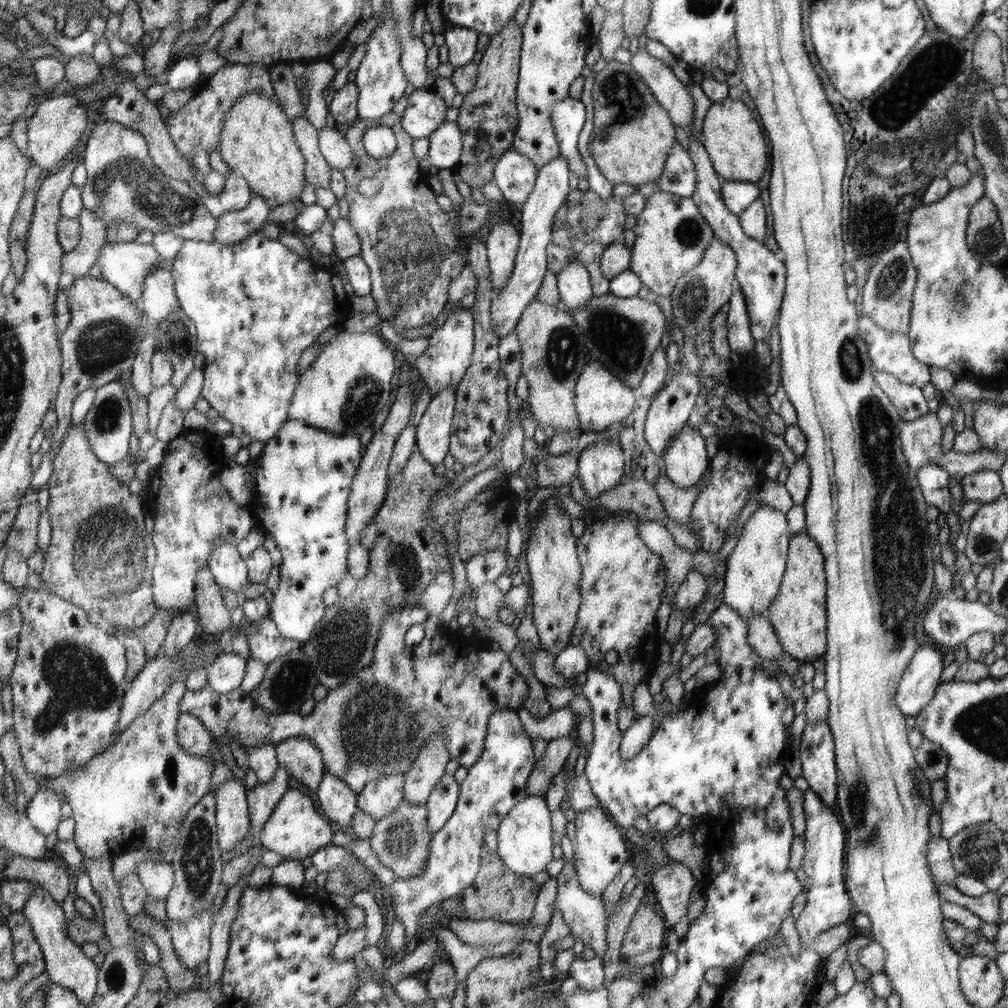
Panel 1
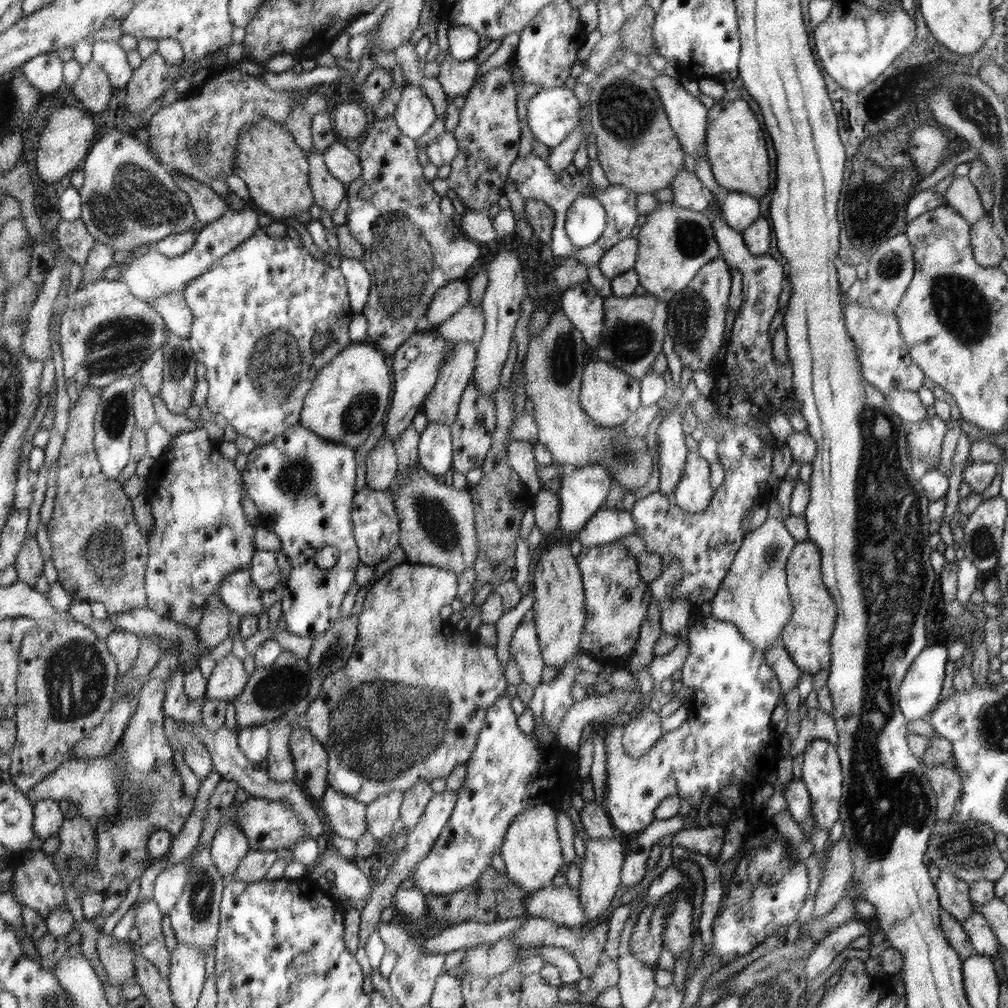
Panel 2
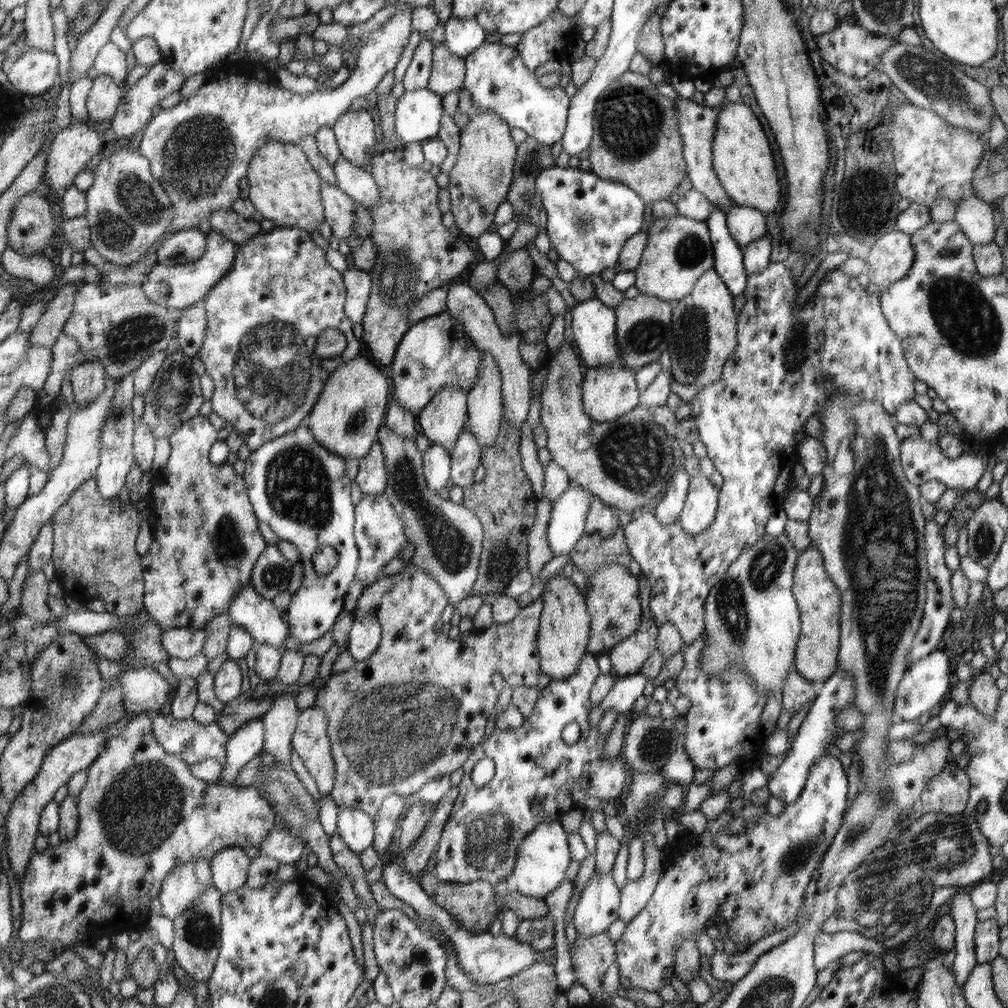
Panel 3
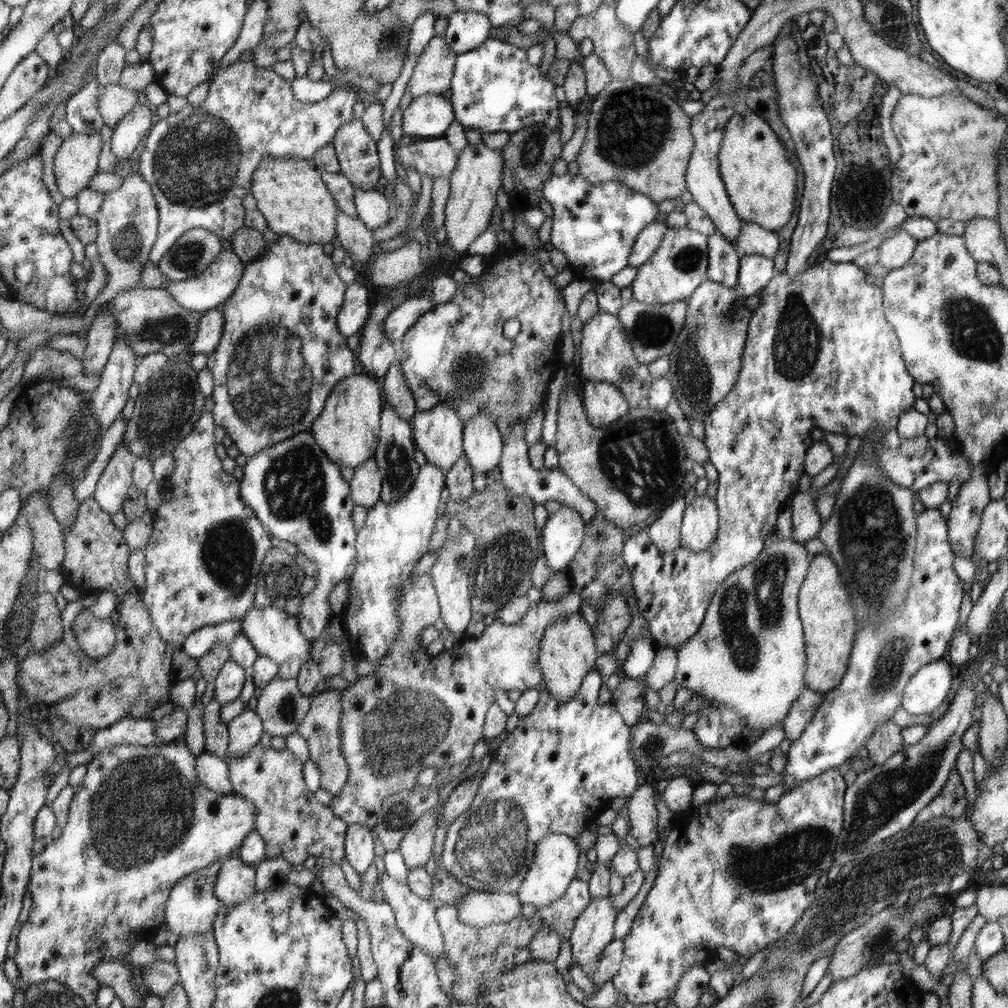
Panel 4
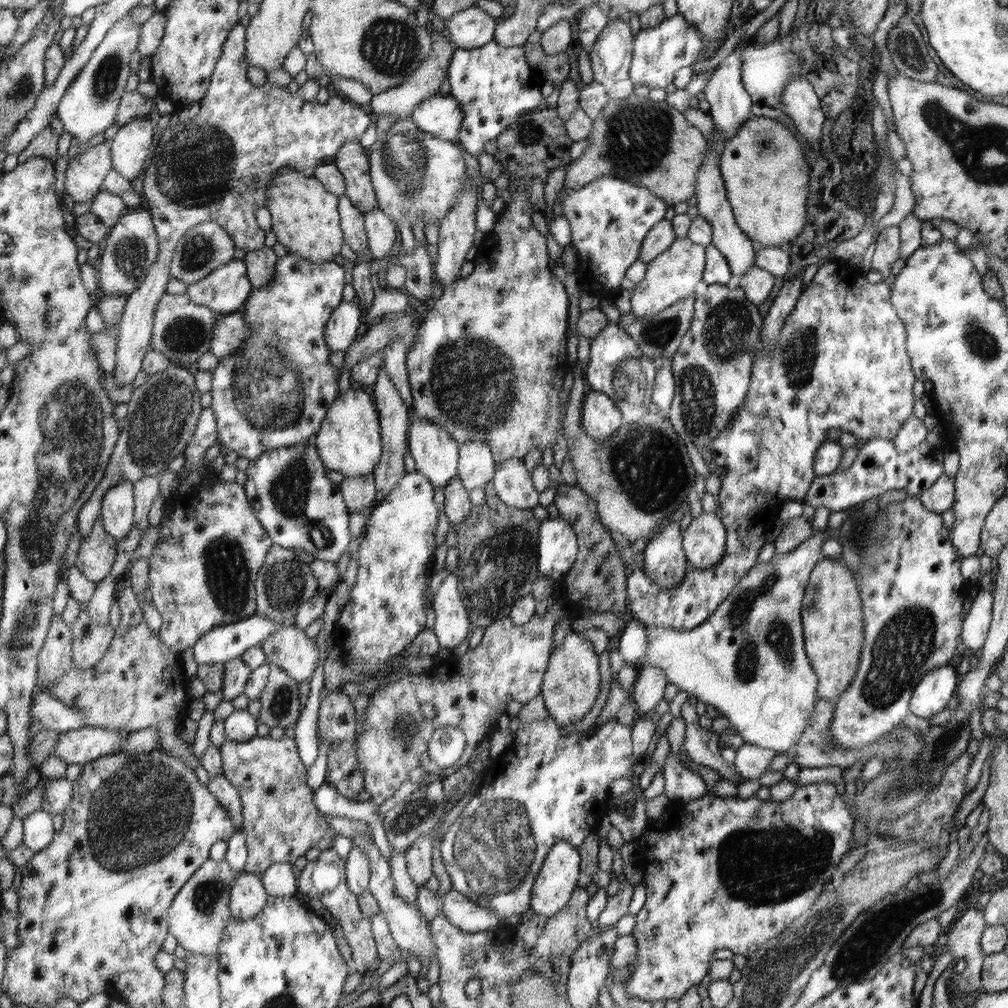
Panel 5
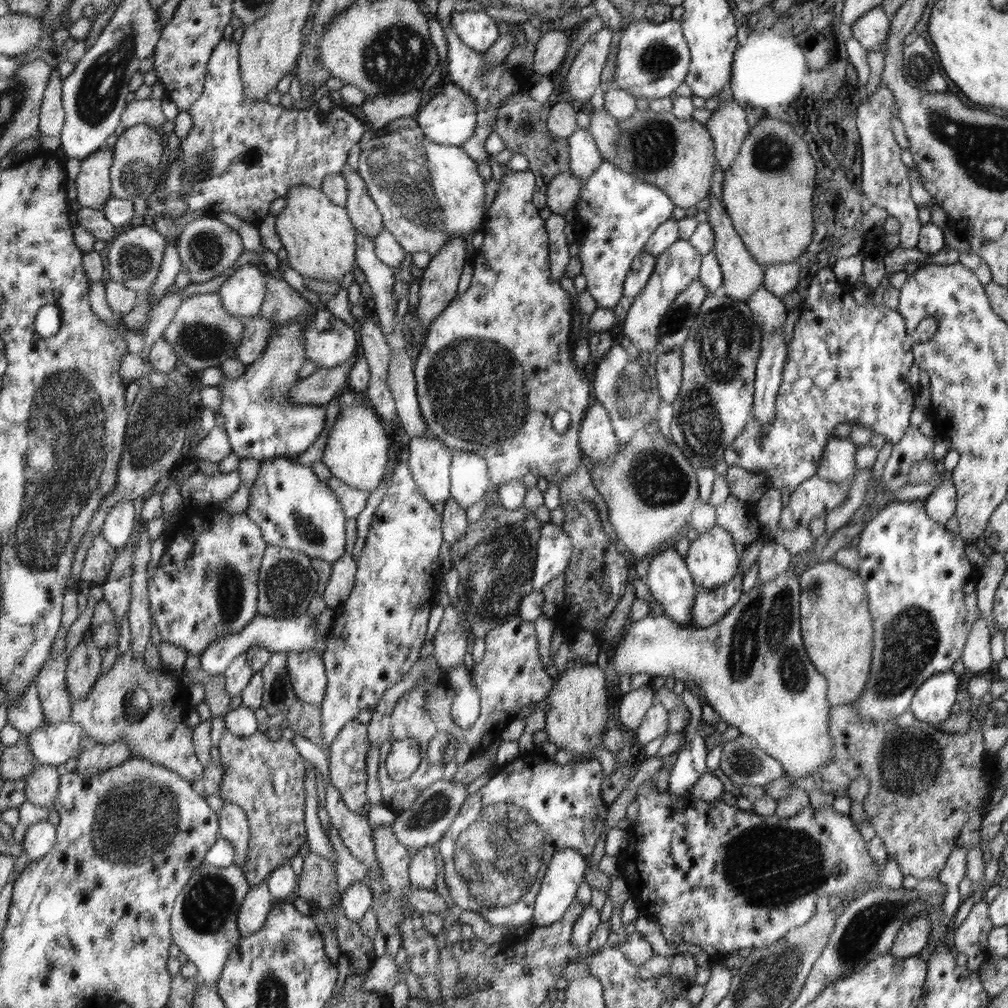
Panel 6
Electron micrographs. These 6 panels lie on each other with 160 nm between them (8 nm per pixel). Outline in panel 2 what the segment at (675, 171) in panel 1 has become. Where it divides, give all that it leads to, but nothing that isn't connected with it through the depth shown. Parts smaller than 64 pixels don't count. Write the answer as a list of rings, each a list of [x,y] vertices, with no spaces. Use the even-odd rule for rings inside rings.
[[[681,170],[669,188],[672,190],[674,205],[708,215],[707,192],[694,173]]]

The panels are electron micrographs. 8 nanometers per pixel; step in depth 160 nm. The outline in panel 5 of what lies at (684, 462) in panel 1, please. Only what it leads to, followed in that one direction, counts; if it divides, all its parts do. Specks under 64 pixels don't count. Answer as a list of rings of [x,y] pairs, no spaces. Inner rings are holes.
[[[703,512],[682,533],[682,546],[693,568],[713,568],[727,552],[728,530],[714,512]]]

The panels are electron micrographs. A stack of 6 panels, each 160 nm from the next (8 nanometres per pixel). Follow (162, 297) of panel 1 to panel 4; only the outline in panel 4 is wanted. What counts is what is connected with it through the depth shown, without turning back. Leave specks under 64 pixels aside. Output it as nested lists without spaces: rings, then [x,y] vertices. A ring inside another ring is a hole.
[[[220,309],[208,310],[198,320],[199,330],[191,344],[189,354],[210,355],[218,347],[224,327],[224,313]]]

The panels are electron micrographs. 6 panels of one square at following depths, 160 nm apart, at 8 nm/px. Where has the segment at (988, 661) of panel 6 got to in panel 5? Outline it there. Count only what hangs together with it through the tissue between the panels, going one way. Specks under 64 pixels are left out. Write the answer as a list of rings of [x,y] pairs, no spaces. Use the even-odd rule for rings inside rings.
[[[981,590],[973,601],[970,610],[963,618],[961,640],[967,646],[967,653],[981,651],[989,633],[993,613],[993,593]]]

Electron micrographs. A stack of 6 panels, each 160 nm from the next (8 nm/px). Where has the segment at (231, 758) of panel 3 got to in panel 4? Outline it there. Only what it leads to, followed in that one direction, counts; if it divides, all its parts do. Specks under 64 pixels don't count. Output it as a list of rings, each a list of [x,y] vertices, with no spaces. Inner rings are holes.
[[[246,707],[241,714],[230,720],[227,724],[230,746],[228,757],[242,758],[246,756],[254,746],[258,746],[264,734],[262,720],[254,710]]]

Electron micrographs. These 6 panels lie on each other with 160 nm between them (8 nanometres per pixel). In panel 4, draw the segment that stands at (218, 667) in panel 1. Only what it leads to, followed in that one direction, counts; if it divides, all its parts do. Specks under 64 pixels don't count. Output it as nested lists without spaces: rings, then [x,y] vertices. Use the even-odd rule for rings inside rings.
[[[232,659],[224,664],[215,679],[214,699],[220,706],[232,703],[240,696],[246,680],[246,673],[247,669]]]

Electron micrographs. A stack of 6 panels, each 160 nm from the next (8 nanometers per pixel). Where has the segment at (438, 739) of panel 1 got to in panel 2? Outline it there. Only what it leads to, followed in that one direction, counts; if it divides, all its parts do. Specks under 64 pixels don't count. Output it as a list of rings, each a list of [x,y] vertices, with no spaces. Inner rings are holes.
[[[420,780],[412,789],[403,792],[399,822],[405,832],[418,825],[426,806],[436,793],[429,782],[430,780]]]

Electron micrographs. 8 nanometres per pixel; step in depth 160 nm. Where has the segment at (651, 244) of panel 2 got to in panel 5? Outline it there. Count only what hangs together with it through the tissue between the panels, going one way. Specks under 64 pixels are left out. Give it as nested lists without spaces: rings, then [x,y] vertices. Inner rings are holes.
[[[676,238],[675,243],[667,252],[663,253],[647,264],[646,275],[638,286],[631,290],[631,313],[636,318],[647,315],[656,315],[661,310],[667,309],[675,302],[682,301],[695,294],[696,284],[703,279],[706,269],[706,247],[692,243],[690,239]]]

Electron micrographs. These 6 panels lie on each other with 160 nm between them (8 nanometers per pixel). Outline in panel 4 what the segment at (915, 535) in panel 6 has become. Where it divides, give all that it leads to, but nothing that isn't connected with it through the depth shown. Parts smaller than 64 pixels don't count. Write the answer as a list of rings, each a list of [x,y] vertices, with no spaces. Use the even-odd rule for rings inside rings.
[[[925,509],[915,516],[915,525],[918,530],[918,545],[911,576],[912,586],[907,592],[903,609],[900,609],[896,616],[888,617],[881,625],[866,623],[859,628],[860,638],[855,638],[856,654],[852,654],[852,666],[847,667],[847,672],[836,689],[823,694],[823,702],[820,703],[816,715],[812,717],[810,725],[806,727],[802,737],[790,746],[786,755],[785,772],[782,772],[786,775],[787,781],[780,784],[785,788],[785,793],[801,782],[816,778],[828,769],[841,766],[853,754],[864,750],[876,729],[888,723],[894,713],[903,707],[903,691],[916,672],[931,662],[946,659],[951,640],[958,628],[956,625],[958,610],[965,584],[953,567],[956,556],[948,540],[947,518],[944,518],[938,509]]]

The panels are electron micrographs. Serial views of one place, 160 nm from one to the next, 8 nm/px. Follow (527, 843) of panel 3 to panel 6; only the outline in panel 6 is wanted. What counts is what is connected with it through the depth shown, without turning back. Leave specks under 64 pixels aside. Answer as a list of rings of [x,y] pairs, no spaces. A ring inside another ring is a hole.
[[[572,848],[559,850],[547,866],[539,894],[535,900],[536,925],[548,926],[558,922],[576,898],[576,888],[584,880],[586,858]]]

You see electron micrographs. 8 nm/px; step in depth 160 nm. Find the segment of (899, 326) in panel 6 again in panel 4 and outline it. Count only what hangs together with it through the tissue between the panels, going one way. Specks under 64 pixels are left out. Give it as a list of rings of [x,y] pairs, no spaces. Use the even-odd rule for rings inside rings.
[[[826,259],[822,264],[814,264],[809,266],[806,271],[800,275],[790,279],[784,272],[775,272],[775,278],[766,285],[763,292],[759,292],[758,296],[762,302],[760,307],[755,310],[755,316],[751,317],[750,325],[747,332],[746,350],[743,352],[743,368],[735,388],[731,394],[709,412],[709,416],[705,416],[702,420],[705,428],[705,445],[709,452],[709,461],[717,468],[719,477],[716,480],[718,484],[715,503],[719,509],[719,517],[721,524],[717,533],[717,540],[713,542],[711,548],[702,552],[688,550],[687,547],[680,545],[674,550],[660,550],[654,542],[651,541],[650,534],[646,528],[639,528],[636,532],[631,532],[629,539],[625,542],[623,557],[630,567],[632,573],[632,590],[633,598],[637,601],[638,610],[642,614],[642,618],[647,622],[650,634],[655,638],[660,647],[671,646],[672,648],[687,642],[690,637],[694,637],[702,628],[703,621],[706,620],[707,610],[711,604],[713,596],[721,582],[727,580],[728,576],[736,570],[744,568],[746,565],[754,562],[760,553],[763,552],[764,538],[768,536],[768,532],[774,530],[776,524],[776,516],[779,516],[780,508],[784,502],[790,500],[790,494],[794,494],[798,490],[798,480],[805,473],[805,457],[809,452],[812,444],[810,438],[810,430],[812,428],[821,428],[823,431],[833,432],[834,434],[847,435],[849,438],[854,436],[869,436],[873,430],[877,432],[887,433],[889,430],[898,428],[899,417],[907,410],[912,410],[914,406],[914,392],[912,386],[916,384],[914,378],[908,372],[905,360],[902,358],[899,338],[896,334],[895,327],[891,325],[886,318],[883,307],[883,290],[880,286],[868,284],[866,275],[868,271],[859,269],[858,266],[849,262],[846,264],[837,264]]]

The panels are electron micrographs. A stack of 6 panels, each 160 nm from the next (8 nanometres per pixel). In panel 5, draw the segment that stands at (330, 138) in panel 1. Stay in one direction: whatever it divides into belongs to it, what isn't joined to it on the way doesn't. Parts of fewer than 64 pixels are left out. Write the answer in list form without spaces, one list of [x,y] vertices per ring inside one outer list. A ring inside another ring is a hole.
[[[374,208],[363,216],[370,256],[374,259],[390,257],[398,242],[394,222],[380,208]]]

